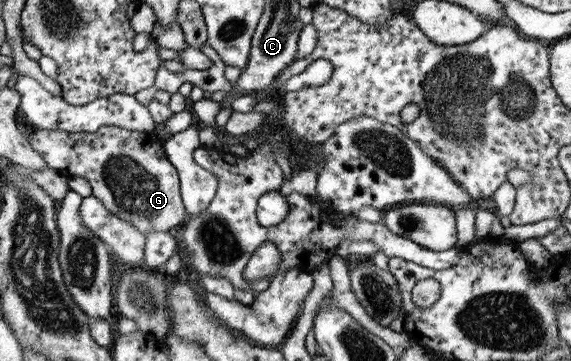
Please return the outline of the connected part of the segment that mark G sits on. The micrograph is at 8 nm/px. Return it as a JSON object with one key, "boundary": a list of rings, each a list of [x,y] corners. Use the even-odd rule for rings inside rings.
{"boundary":[[[102,125],[92,133],[68,133],[58,129],[33,130],[28,139],[32,151],[36,151],[48,167],[66,176],[78,175],[85,179],[90,185],[90,193],[102,202],[106,211],[122,221],[128,221],[142,236],[146,237],[152,231],[172,232],[184,222],[186,215],[180,199],[178,173],[166,159],[160,139],[152,132],[138,133],[120,129],[116,125]]]}

